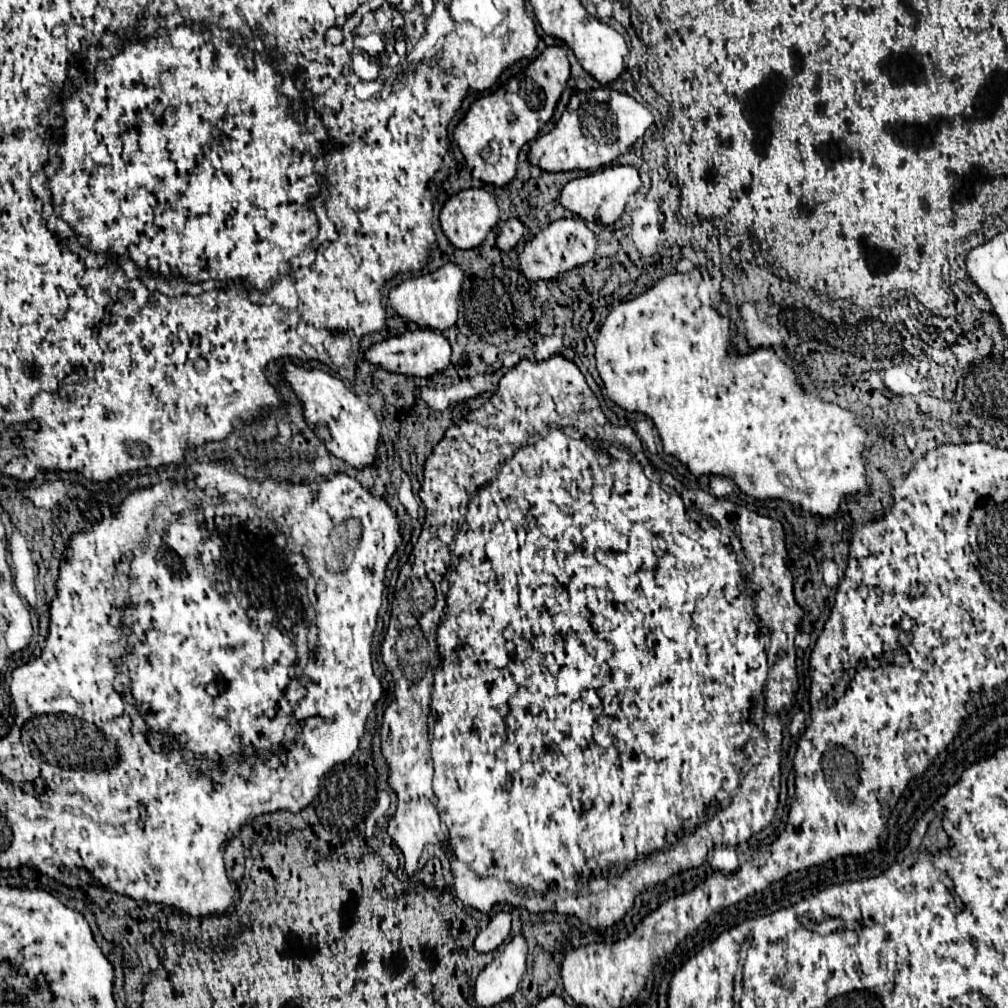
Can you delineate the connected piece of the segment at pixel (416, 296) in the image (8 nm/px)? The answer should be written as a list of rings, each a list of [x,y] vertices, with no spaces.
[[[444,264],[436,272],[404,280],[400,286],[390,290],[390,306],[408,322],[414,322],[430,330],[448,330],[458,320],[460,290],[464,282],[464,272],[456,264]]]

